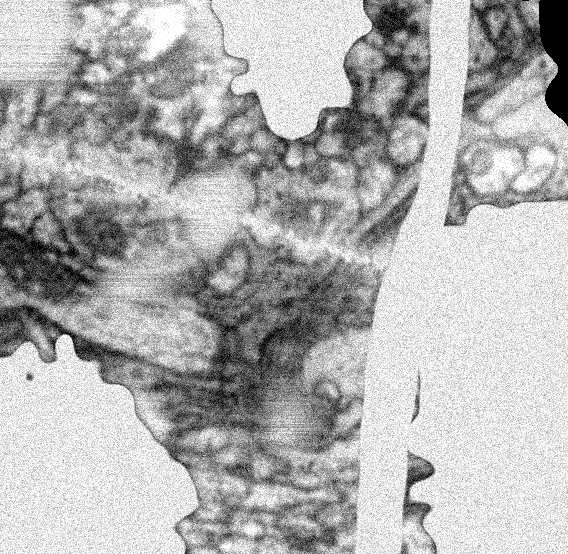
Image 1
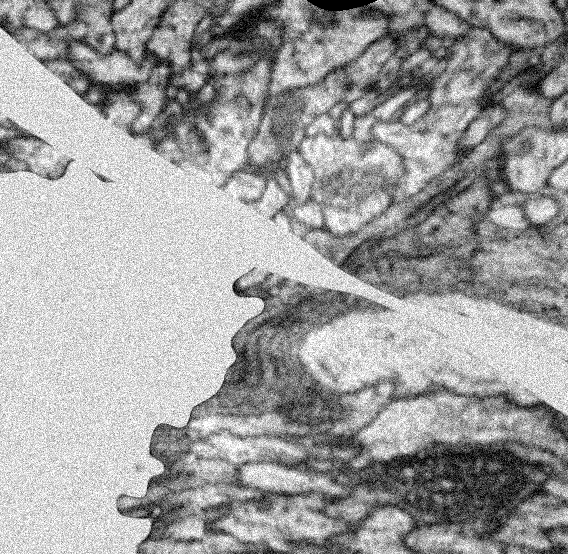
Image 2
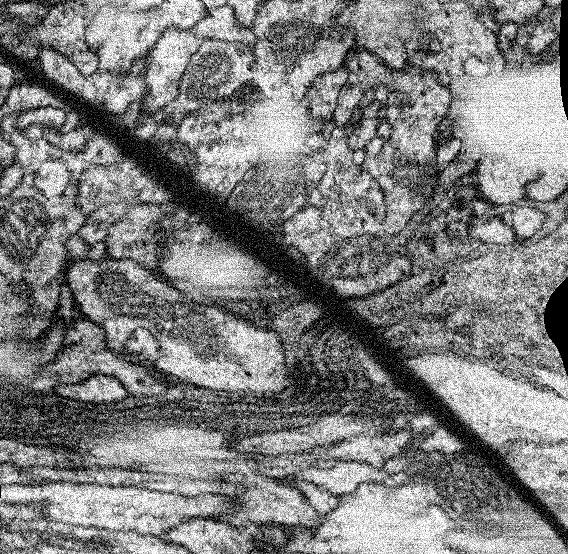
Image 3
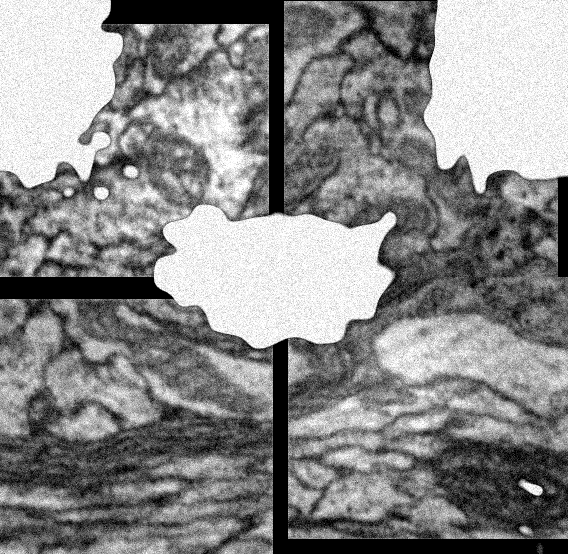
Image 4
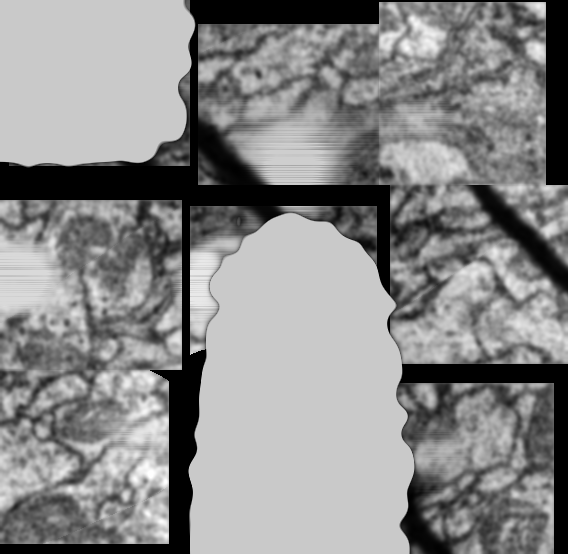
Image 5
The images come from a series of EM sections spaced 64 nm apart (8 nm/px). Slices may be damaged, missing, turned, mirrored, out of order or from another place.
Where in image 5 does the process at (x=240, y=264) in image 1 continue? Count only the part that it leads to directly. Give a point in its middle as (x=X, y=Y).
(x=259, y=109)

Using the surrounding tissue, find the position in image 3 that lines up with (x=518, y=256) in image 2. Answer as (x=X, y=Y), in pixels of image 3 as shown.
(x=488, y=275)

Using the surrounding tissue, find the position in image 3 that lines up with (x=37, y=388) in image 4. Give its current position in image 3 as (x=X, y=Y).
(x=57, y=364)

